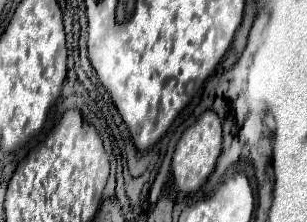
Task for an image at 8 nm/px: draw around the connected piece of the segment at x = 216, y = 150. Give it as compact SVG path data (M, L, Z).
M204 111L194 125L190 125L178 145L176 145L176 151L174 151L174 157L172 157L172 175L174 175L174 183L176 187L182 191L182 193L194 193L198 191L208 175L214 171L214 165L216 165L216 159L222 151L222 123L220 123L220 117L214 113L214 111Z

